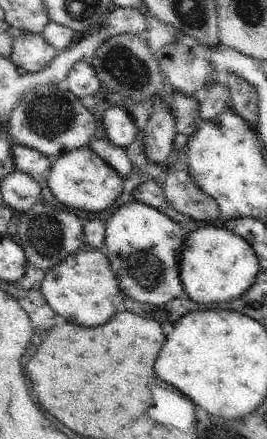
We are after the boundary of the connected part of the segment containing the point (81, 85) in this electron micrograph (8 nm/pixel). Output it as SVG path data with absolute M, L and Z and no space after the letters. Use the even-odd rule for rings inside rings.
M80 60L68 72L68 76L59 82L60 90L68 90L73 96L82 99L95 95L101 89L101 82L89 60Z

